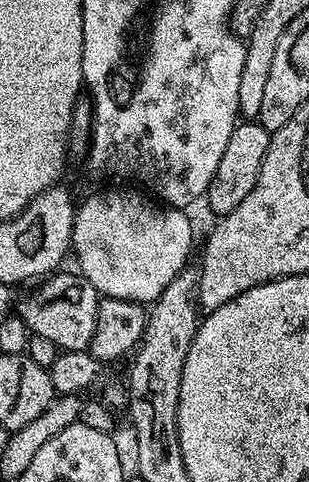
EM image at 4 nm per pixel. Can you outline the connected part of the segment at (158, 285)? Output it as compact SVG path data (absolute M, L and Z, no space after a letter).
M131 187L119 188L78 202L71 232L73 257L79 260L78 272L103 297L154 303L188 264L191 221L182 208L164 207Z

